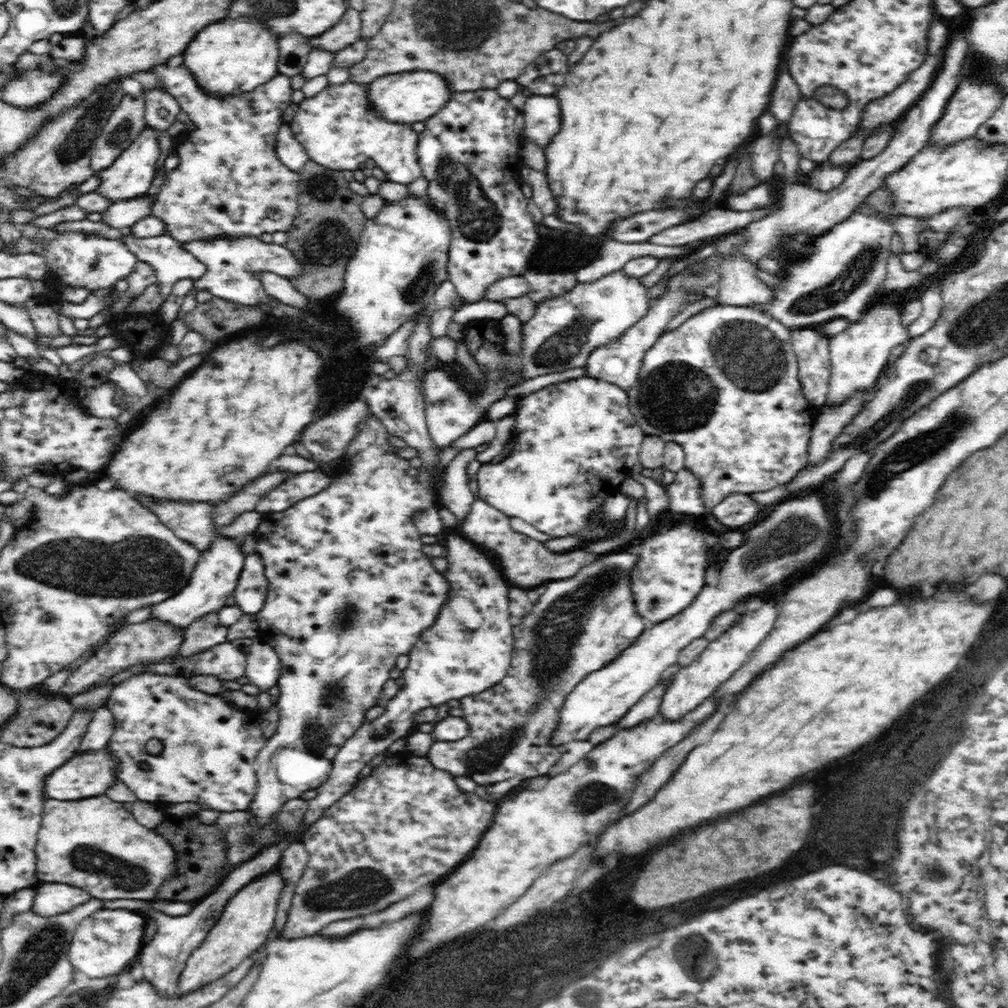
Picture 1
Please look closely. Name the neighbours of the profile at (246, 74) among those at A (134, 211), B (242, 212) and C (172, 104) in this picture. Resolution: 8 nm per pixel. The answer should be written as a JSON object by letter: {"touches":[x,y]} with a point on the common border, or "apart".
{"A":"apart","B":{"touches":[222,95]},"C":"apart"}

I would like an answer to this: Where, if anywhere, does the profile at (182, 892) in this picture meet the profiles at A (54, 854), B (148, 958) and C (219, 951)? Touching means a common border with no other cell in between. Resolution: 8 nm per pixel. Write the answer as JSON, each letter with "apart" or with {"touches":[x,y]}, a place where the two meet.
{"A":{"touches":[174,861]},"B":{"touches":[216,885]},"C":"apart"}

